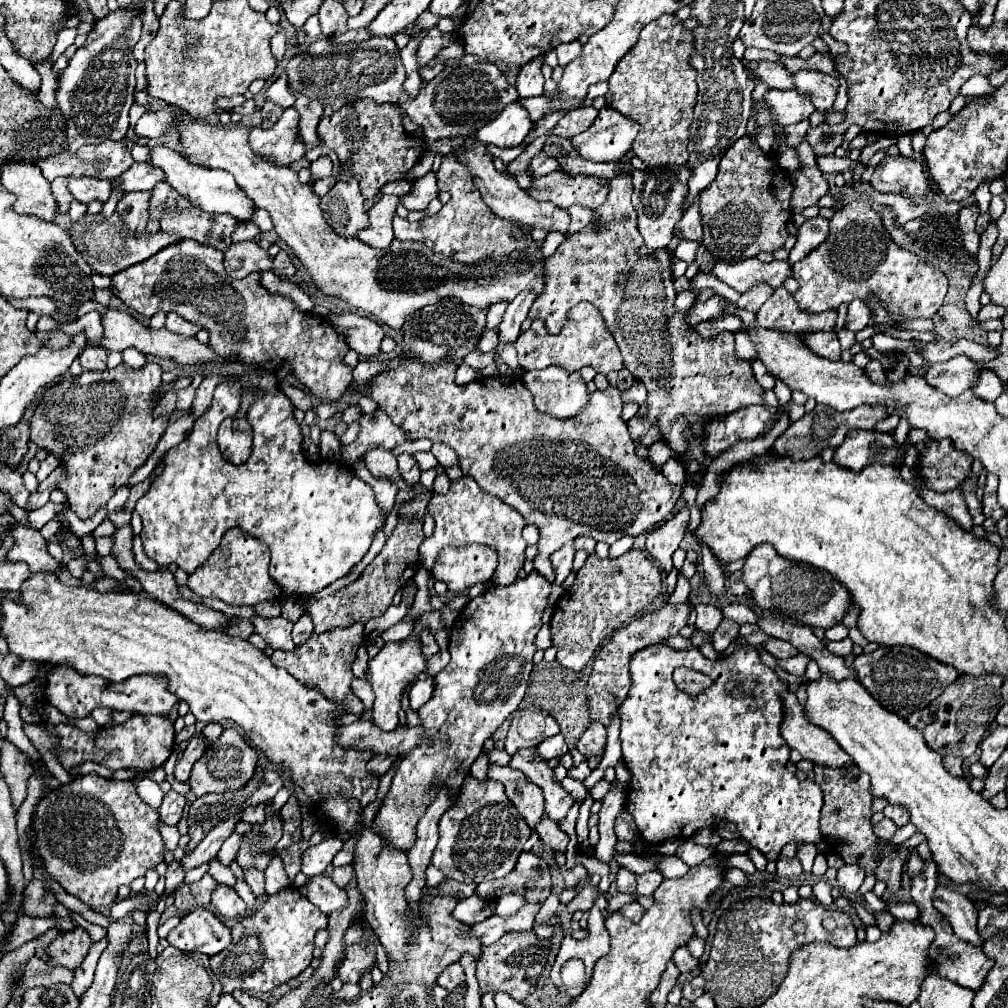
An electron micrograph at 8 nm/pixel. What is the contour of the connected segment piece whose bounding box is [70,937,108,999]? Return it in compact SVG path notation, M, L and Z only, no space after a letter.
M102 937L100 941L96 941L96 943L90 947L90 951L88 951L86 959L82 961L82 965L76 969L76 973L74 973L74 981L72 981L70 985L74 987L74 991L76 991L78 999L82 999L84 991L88 991L88 987L92 985L96 963L98 963L98 959L100 959L102 951L106 949L106 945L108 945L108 939L106 939L106 937Z

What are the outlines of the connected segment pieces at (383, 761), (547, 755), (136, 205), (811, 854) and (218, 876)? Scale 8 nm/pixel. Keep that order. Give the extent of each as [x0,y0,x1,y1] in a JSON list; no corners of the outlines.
[[368,755,398,775],[538,735,568,759],[116,191,150,231],[796,843,818,872],[208,859,236,887]]

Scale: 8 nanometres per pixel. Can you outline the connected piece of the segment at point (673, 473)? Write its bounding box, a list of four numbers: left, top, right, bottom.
[660,459,686,485]

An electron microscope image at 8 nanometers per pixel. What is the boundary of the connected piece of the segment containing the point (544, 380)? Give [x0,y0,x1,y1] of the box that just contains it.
[522,367,588,417]

